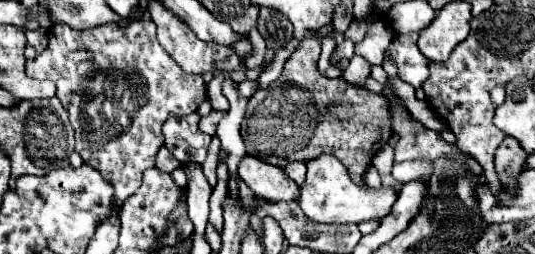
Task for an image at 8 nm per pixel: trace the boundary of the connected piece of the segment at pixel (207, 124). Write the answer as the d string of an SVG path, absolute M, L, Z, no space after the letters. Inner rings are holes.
M211 111L207 117L201 117L199 121L199 131L207 133L207 135L215 135L215 129L219 125L219 121L225 117L223 111Z

